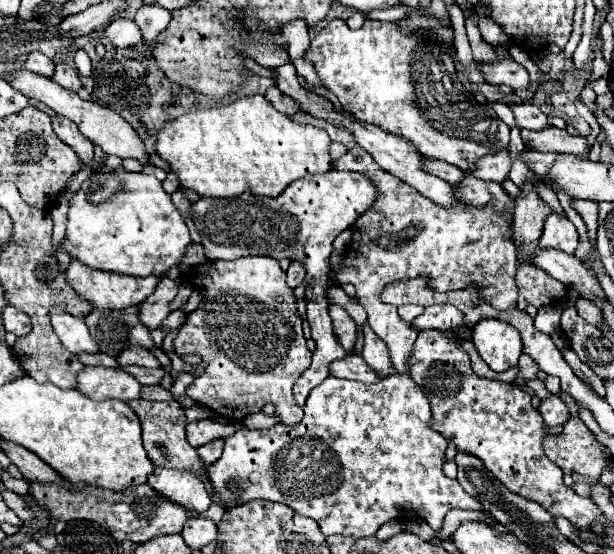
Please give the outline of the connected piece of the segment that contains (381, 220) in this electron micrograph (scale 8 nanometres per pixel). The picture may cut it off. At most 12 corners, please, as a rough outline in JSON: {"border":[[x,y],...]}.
{"border":[[360,146],[332,168],[378,190],[332,282],[408,374],[418,332],[380,302],[426,274],[516,306],[512,214],[438,206]]}

